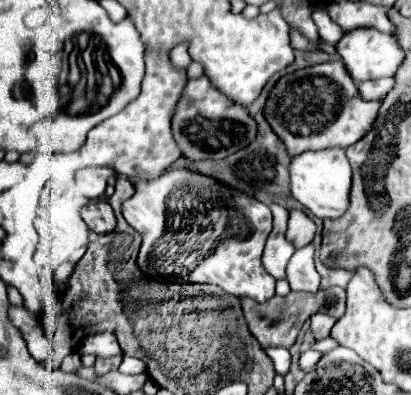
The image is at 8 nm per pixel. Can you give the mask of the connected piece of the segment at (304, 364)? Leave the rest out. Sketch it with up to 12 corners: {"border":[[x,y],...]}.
{"border":[[305,350],[301,354],[301,368],[311,370],[319,360],[321,352]]}

